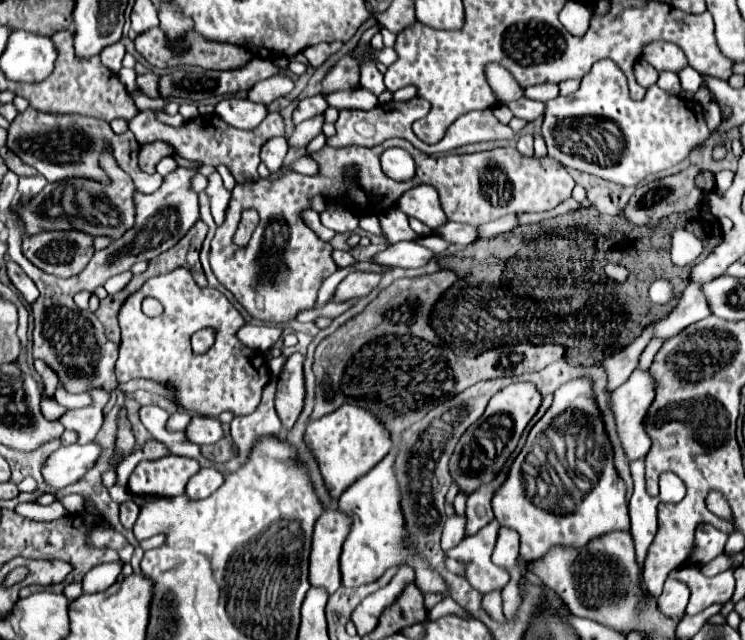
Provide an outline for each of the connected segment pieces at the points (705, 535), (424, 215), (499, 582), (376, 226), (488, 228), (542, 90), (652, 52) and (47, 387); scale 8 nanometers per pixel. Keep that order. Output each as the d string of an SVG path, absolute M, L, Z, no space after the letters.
M700 524L696 528L696 546L690 558L690 566L702 566L724 552L728 534L716 530L712 524Z
M420 184L420 186L414 186L412 190L404 192L404 196L398 200L398 208L408 216L418 218L432 230L440 228L448 222L444 210L440 206L436 190L428 184Z
M492 520L478 534L464 538L456 548L446 552L448 558L454 558L464 564L466 580L482 594L496 588L504 588L508 582L508 570L492 564L492 544L498 536L500 524Z
M363 215L359 218L359 227L374 236L382 236L380 221L376 215Z
M510 214L510 216L498 218L490 224L480 226L480 238L490 238L490 236L496 236L496 234L502 234L502 232L510 232L516 226L518 226L518 214Z
M538 84L538 86L530 86L524 90L524 96L532 100L540 100L540 102L548 102L556 98L558 94L560 94L560 88L556 84Z
M658 40L654 44L646 44L646 48L642 48L642 60L652 64L660 72L662 70L678 72L684 66L688 66L684 52L676 44L670 44L664 40Z
M36 360L34 362L34 368L36 368L36 372L40 374L40 378L42 378L42 386L44 386L44 392L46 392L46 396L54 396L54 392L56 392L56 386L58 386L58 376L56 376L56 372L52 370L52 368L48 368L42 360Z

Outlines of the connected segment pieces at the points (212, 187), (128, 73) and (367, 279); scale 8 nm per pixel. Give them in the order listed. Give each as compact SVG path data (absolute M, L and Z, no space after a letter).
M210 174L210 184L206 188L206 194L210 196L210 210L212 210L212 216L214 216L214 222L220 226L226 218L226 208L228 208L228 202L230 202L230 192L224 188L222 184L222 178L220 174Z
M122 68L122 70L118 72L118 78L120 78L120 82L128 88L130 94L136 90L136 72L134 72L134 70L130 70L130 68Z
M360 270L352 272L340 282L334 302L344 302L350 298L368 296L380 284L380 280L382 280L382 274L376 274L376 272L360 272Z

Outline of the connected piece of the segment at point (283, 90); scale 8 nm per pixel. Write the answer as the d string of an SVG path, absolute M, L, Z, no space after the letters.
M274 76L274 78L268 78L268 80L258 82L258 84L248 92L248 98L250 98L252 102L270 104L272 100L278 100L278 98L286 96L290 90L292 90L292 80L290 80L290 78L286 78L286 76Z

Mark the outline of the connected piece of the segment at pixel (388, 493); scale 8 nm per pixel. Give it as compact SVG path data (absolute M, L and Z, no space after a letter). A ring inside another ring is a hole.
M400 440L388 452L386 458L382 458L358 482L348 486L338 500L340 510L346 512L354 520L352 532L346 538L344 548L342 548L342 556L340 556L342 584L348 588L370 584L370 582L376 582L388 568L410 566L414 570L415 585L420 588L422 593L434 592L434 594L446 596L446 594L450 594L450 586L430 566L430 562L424 556L416 554L418 548L410 540L410 534L408 534L406 518L402 514L402 504L400 504L400 484L396 480L396 472L394 472L394 460L398 456L398 450L400 450ZM426 570L428 570L428 578L424 578Z

